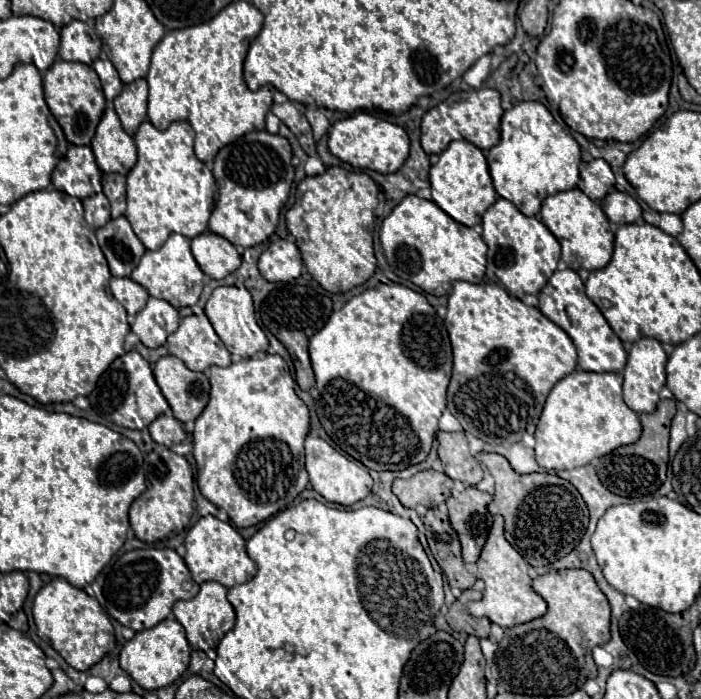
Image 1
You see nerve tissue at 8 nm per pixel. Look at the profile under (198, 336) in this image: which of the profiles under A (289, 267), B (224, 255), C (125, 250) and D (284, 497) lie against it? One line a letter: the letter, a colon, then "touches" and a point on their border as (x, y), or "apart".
A: apart
B: apart
C: apart
D: touches (219, 366)

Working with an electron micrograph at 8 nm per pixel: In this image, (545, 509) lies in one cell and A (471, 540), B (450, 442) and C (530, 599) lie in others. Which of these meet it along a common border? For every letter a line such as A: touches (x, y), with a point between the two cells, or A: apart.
A: touches (489, 505)
B: touches (479, 463)
C: touches (509, 542)

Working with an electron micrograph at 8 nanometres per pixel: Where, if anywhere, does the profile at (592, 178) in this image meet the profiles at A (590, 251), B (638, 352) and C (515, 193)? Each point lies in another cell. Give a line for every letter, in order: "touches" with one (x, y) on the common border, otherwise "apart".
A: touches (586, 195)
B: apart
C: touches (579, 175)

